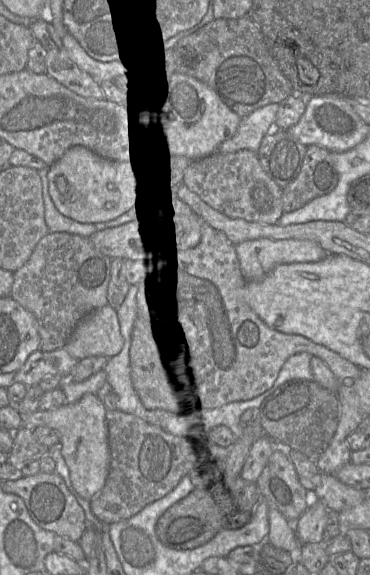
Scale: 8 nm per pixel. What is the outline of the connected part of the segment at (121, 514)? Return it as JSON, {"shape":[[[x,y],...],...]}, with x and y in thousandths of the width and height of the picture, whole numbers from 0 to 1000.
{"shape":[[[286,713],[297,779],[295,824],[276,852],[243,871],[249,892],[278,910],[346,903],[476,847],[503,823],[554,812],[559,798],[516,767],[473,758],[357,720]]]}

